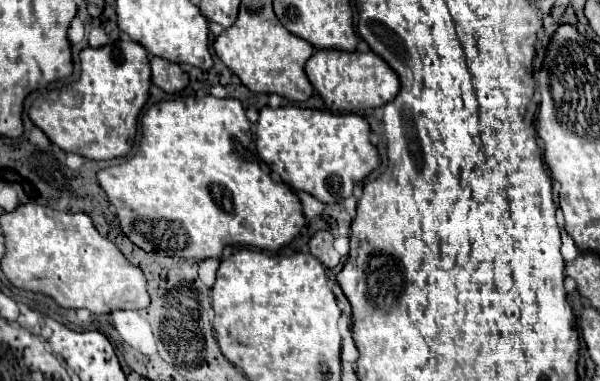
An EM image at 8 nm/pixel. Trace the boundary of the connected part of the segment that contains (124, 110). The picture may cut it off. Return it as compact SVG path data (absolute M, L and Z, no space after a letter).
M115 41L101 49L87 47L79 59L81 79L65 91L37 97L29 117L65 153L77 153L91 161L125 157L133 149L137 119L149 99L151 67L147 51L135 41Z

